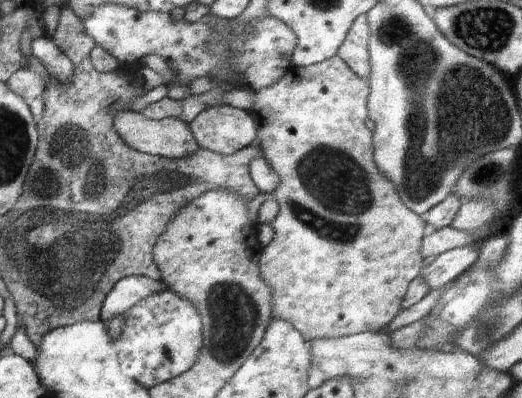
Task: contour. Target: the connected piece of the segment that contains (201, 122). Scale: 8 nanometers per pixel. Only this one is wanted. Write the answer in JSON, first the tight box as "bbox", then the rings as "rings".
{"bbox":[189,106,255,154],"rings":[[[211,106],[189,123],[200,148],[233,154],[249,147],[255,138],[255,124],[245,110],[229,106]]]}

